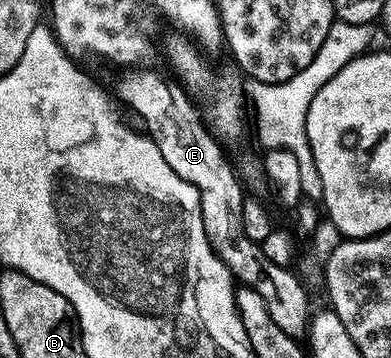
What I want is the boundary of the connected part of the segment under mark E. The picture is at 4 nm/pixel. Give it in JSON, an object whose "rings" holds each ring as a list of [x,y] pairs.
{"rings":[[[139,68],[124,69],[127,71],[120,76],[119,98],[147,125],[145,133],[148,138],[155,141],[157,148],[161,148],[161,156],[165,160],[165,164],[169,164],[169,168],[173,168],[173,172],[177,172],[177,176],[181,176],[181,180],[193,184],[193,188],[199,193],[201,220],[205,224],[205,236],[208,244],[215,251],[215,255],[225,264],[225,268],[229,268],[232,279],[236,283],[248,286],[250,290],[257,292],[257,296],[261,296],[261,300],[265,300],[265,308],[269,308],[269,316],[273,316],[273,320],[280,326],[281,332],[285,332],[285,336],[296,340],[306,339],[313,317],[311,302],[307,299],[307,290],[299,283],[298,276],[293,272],[294,269],[281,264],[273,264],[273,260],[269,260],[269,256],[265,256],[262,245],[249,240],[249,236],[245,236],[241,220],[245,191],[243,191],[242,184],[239,183],[238,176],[235,175],[234,168],[227,163],[227,158],[223,155],[224,147],[219,139],[208,130],[198,105],[192,101],[178,81],[172,80],[170,77],[167,79],[165,75],[158,74],[155,70],[135,69]]]}

